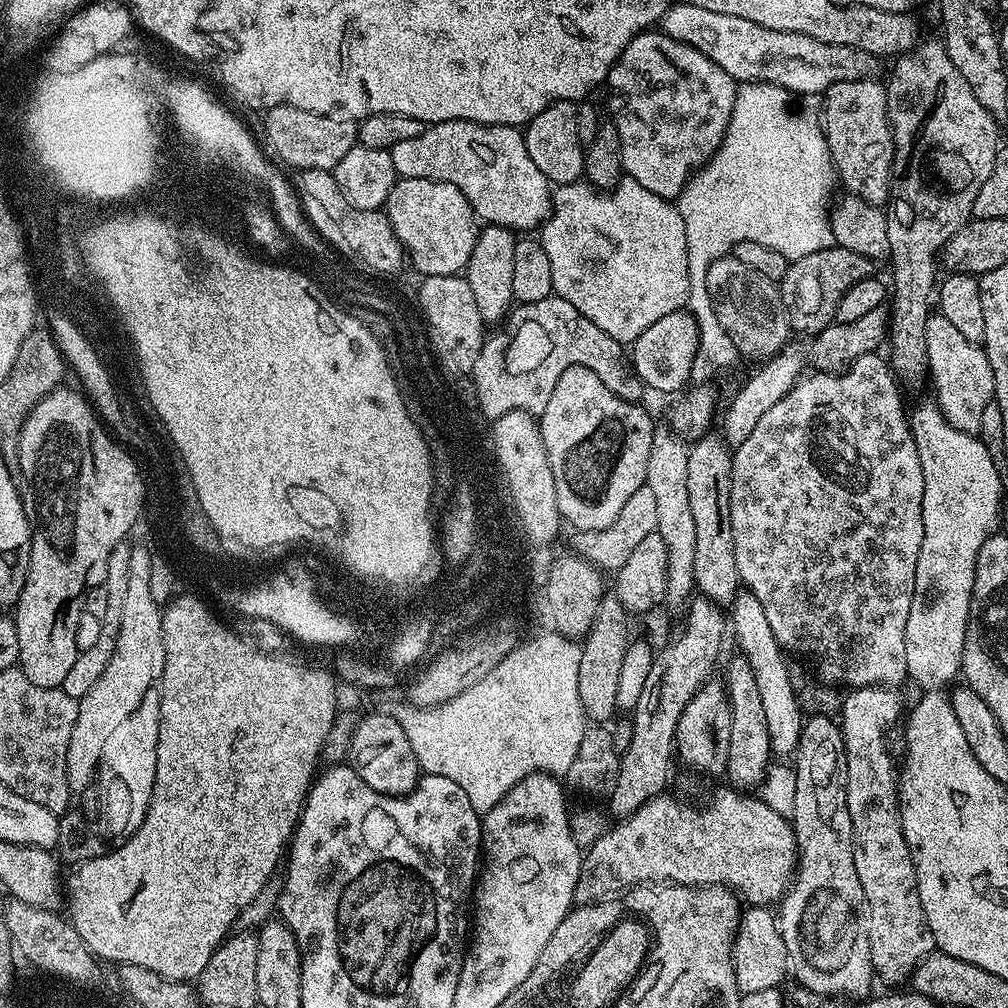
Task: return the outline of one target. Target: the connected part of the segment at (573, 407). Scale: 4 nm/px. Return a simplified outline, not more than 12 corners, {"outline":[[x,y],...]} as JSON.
{"outline":[[586,366],[538,423],[558,510],[610,526],[646,484],[654,423]]}

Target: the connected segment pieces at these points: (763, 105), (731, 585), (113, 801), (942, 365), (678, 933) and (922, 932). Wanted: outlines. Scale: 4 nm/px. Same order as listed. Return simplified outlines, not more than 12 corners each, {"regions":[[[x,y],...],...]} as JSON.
{"regions":[[[777,84],[736,89],[724,141],[678,197],[695,381],[730,334],[697,290],[738,242],[831,248],[821,121]],[[688,448],[692,582],[728,606],[742,588],[730,522],[733,453]],[[160,690],[104,747],[104,816],[131,834],[148,813],[156,777]],[[945,316],[926,322],[935,399],[958,430],[979,433],[996,394],[983,347]],[[649,882],[629,913],[680,956],[732,948],[742,915],[727,886]],[[888,686],[838,713],[872,971],[909,979],[934,941],[900,825]]]}

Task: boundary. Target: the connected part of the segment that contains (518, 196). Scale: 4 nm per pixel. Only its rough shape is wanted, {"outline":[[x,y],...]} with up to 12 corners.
{"outline":[[443,120],[390,151],[488,224],[536,230],[550,181],[510,124]]}

